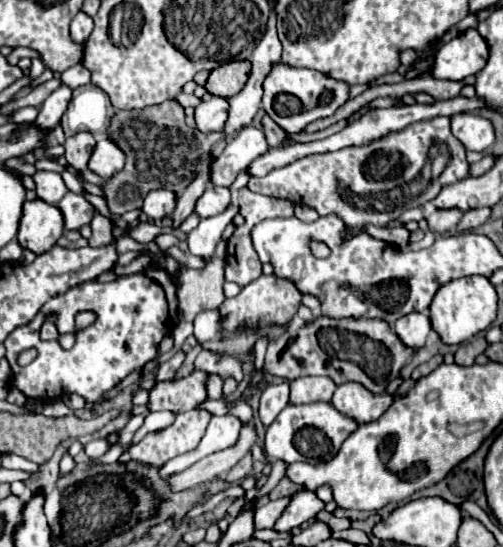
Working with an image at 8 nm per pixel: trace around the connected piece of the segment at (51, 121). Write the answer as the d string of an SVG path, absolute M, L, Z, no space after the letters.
M61 85L57 91L53 91L41 105L35 125L45 131L53 131L53 127L61 121L61 115L65 113L65 109L69 105L69 97L71 97L71 89L67 85Z

